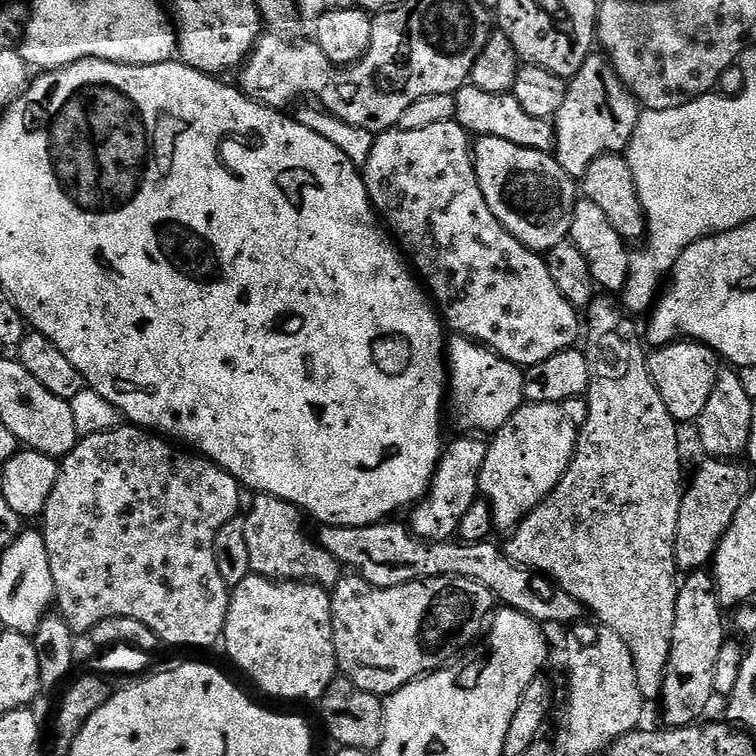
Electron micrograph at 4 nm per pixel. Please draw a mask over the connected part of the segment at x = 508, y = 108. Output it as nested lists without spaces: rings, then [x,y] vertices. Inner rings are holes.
[[[465,86],[454,93],[456,98],[456,123],[461,124],[473,137],[493,136],[494,138],[506,138],[506,142],[514,142],[514,146],[526,146],[530,150],[539,152],[552,152],[556,146],[556,126],[552,120],[533,118],[526,114],[522,106],[518,106],[518,98],[514,98],[511,92],[502,94],[489,94],[487,90],[478,90],[471,86]]]

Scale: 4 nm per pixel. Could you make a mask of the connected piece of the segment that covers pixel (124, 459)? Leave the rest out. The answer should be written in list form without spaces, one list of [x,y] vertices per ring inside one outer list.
[[[121,426],[112,428],[109,432],[79,437],[74,450],[70,450],[70,454],[59,461],[58,482],[54,482],[50,502],[46,502],[46,510],[42,517],[44,523],[42,531],[46,542],[46,554],[50,558],[50,574],[54,574],[56,591],[54,604],[59,616],[64,619],[72,633],[90,634],[94,626],[98,626],[98,622],[106,622],[106,618],[138,618],[138,622],[146,622],[146,626],[150,626],[150,630],[154,630],[156,637],[165,645],[177,644],[180,648],[208,648],[215,640],[217,643],[223,637],[230,589],[226,586],[226,582],[222,582],[222,574],[218,574],[218,562],[214,562],[214,538],[218,538],[218,530],[222,530],[226,522],[237,519],[240,512],[238,498],[242,485],[225,468],[219,468],[207,456],[193,454],[179,447],[171,448],[171,446],[176,447],[165,437],[147,428]]]

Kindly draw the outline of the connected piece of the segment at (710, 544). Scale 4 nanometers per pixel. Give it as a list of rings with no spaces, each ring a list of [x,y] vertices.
[[[704,458],[700,469],[693,476],[691,473],[690,483],[685,487],[678,514],[678,534],[674,542],[676,567],[681,573],[691,574],[711,565],[722,538],[730,530],[730,524],[738,514],[738,508],[742,506],[753,486],[751,474],[740,462]]]

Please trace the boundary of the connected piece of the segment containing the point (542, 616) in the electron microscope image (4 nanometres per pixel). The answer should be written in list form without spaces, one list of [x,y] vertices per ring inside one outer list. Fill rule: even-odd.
[[[381,522],[366,526],[334,526],[326,524],[315,533],[317,542],[326,550],[326,554],[334,554],[338,562],[349,573],[361,576],[370,586],[375,588],[393,588],[409,584],[415,580],[429,580],[453,576],[454,578],[470,578],[474,582],[482,582],[486,590],[496,597],[505,608],[513,608],[529,616],[541,625],[568,624],[581,619],[585,615],[584,605],[574,600],[555,580],[513,564],[503,547],[492,540],[483,540],[477,544],[463,542],[426,542],[413,536],[407,523]]]

